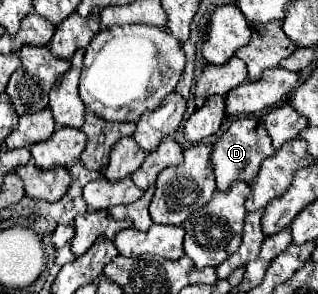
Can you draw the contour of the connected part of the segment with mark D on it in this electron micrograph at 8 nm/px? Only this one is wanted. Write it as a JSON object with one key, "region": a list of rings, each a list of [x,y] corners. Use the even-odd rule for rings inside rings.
{"region":[[[243,116],[243,118],[233,120],[229,130],[215,142],[213,152],[211,152],[211,164],[213,164],[213,174],[217,180],[217,190],[229,190],[231,182],[237,182],[237,180],[253,184],[261,162],[273,154],[275,154],[275,148],[259,118]]]}

